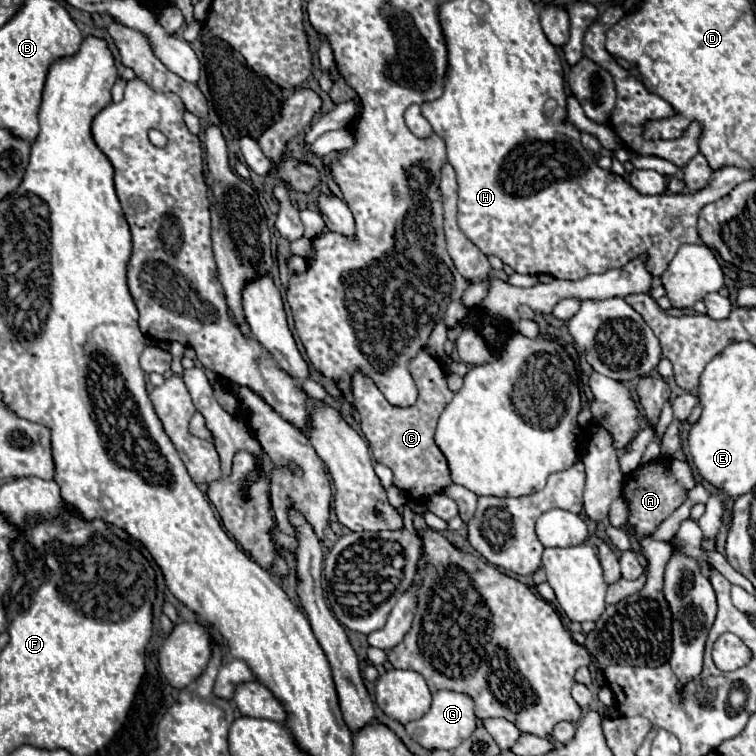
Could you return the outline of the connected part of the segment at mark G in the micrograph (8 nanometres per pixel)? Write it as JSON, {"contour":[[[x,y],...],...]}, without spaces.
{"contour":[[[438,690],[434,694],[430,712],[418,720],[408,722],[404,728],[406,728],[406,734],[426,750],[434,750],[434,748],[454,750],[458,744],[462,744],[462,740],[466,740],[466,736],[474,732],[476,722],[478,720],[474,714],[474,700],[468,694],[452,692],[452,690]]]}

